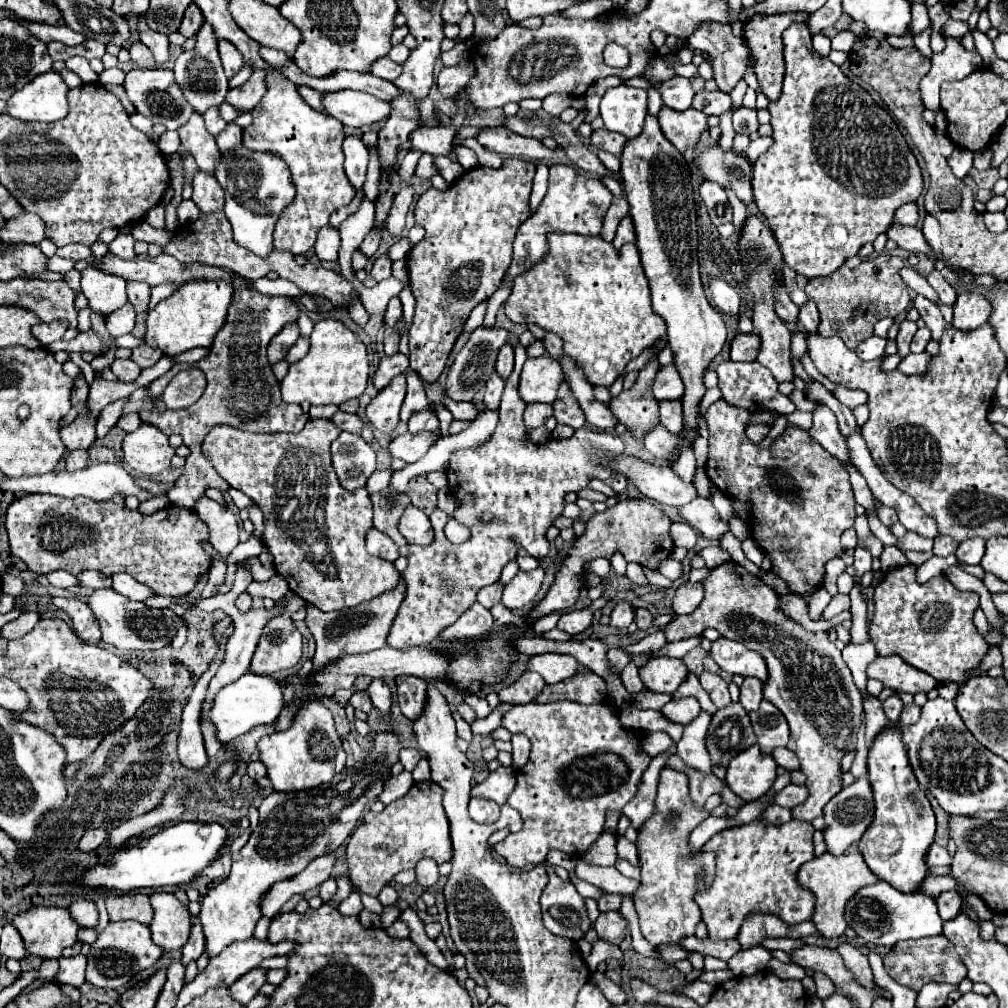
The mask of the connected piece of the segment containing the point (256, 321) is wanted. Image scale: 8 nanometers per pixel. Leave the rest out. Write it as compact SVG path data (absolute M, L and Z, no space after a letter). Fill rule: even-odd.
M239 290L233 294L225 326L215 336L211 350L205 358L207 388L199 402L189 408L163 412L153 406L151 410L141 410L139 416L157 426L163 434L179 434L185 446L199 446L213 426L229 424L245 432L269 434L269 432L299 432L307 424L309 416L303 414L301 406L287 404L281 400L279 382L267 360L269 340L287 324L295 322L299 308L293 300L271 298L255 290Z

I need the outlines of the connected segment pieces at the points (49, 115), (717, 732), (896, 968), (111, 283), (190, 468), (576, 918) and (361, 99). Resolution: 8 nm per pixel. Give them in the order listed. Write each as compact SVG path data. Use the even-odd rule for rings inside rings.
M57 72L31 80L7 100L7 114L27 122L57 122L67 116L67 86Z
M731 702L729 706L717 710L707 732L707 750L711 754L713 774L723 780L729 762L755 742L757 738L749 716L739 702Z
M941 934L933 938L919 938L919 940L903 940L897 942L885 956L883 964L887 974L901 986L907 986L915 992L919 992L929 982L939 984L953 984L957 986L963 978L967 978L967 968L963 966L959 954L955 954L955 946Z
M93 266L81 272L81 292L89 300L89 308L103 316L119 310L127 302L125 280Z
M189 448L189 460L185 464L183 474L177 478L175 486L167 490L167 498L173 506L179 508L193 508L195 502L205 496L207 488L215 488L219 492L229 492L227 482L211 470L209 462L203 458L199 448Z
M549 872L549 884L541 894L541 914L543 926L549 932L577 942L589 930L585 928L589 916L585 898L577 890L569 890L569 886L573 886L573 882L563 882L555 872Z
M359 90L327 92L321 96L321 104L323 104L327 116L337 118L343 126L349 126L349 128L361 128L365 124L375 124L375 122L387 118L387 102L379 102L379 98L375 98L367 92L359 92Z

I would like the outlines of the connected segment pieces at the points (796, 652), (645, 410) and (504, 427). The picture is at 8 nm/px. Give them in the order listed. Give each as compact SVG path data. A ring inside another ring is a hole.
M729 560L713 568L701 584L705 588L703 602L687 616L673 614L673 620L663 626L663 634L667 642L677 642L701 636L703 628L709 626L721 636L757 650L765 658L769 676L763 682L763 696L785 714L791 728L787 748L795 752L801 762L801 771L807 777L805 785L813 786L811 798L801 806L795 806L791 816L795 820L811 822L821 816L823 806L841 790L839 760L847 750L857 746L863 704L851 670L827 632L809 632L789 618L781 610L779 594L737 562Z
M653 362L639 370L639 378L631 390L621 392L611 400L611 412L615 418L625 424L631 432L631 436L637 442L643 442L643 438L657 426L659 422L659 410L657 400L651 392L653 380L657 374L659 364Z
M515 346L515 368L505 380L499 424L491 440L479 448L455 450L449 460L449 490L459 504L453 518L471 530L471 538L457 546L451 544L443 532L451 516L443 510L435 510L429 516L435 530L433 542L427 546L407 546L409 564L403 572L407 590L387 636L387 646L391 648L405 650L435 642L439 630L457 622L457 618L477 602L477 592L483 586L499 580L503 566L517 558L519 548L525 548L529 556L543 560L549 554L545 532L563 514L567 492L587 488L593 478L603 480L613 490L619 490L619 494L627 488L627 480L623 476L603 470L603 466L591 466L591 450L595 448L623 452L621 438L611 436L611 432L579 428L571 438L549 440L539 446L525 440L525 402L517 390L525 360L525 348ZM483 512L491 512L493 520L483 522Z

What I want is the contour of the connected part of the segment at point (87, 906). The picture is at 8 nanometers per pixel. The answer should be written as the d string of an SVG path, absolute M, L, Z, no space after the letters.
M71 894L71 904L69 904L69 914L71 918L83 926L83 928L95 928L97 924L97 908L93 904L93 900L89 900L87 896L81 894Z

